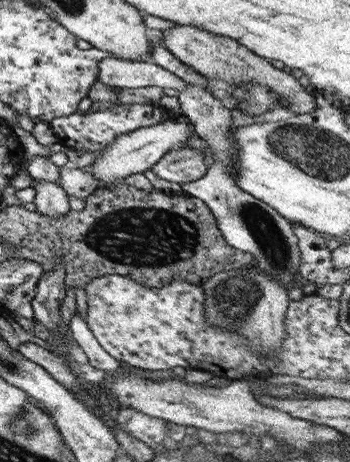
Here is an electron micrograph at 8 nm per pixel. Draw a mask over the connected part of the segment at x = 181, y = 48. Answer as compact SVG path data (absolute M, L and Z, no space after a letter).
M177 23L162 32L162 46L175 58L195 69L205 78L219 78L232 86L243 83L259 83L275 91L281 97L281 104L297 115L305 115L315 110L315 94L309 93L298 80L298 75L286 68L278 69L263 57L256 56L237 40L209 32L195 25Z

